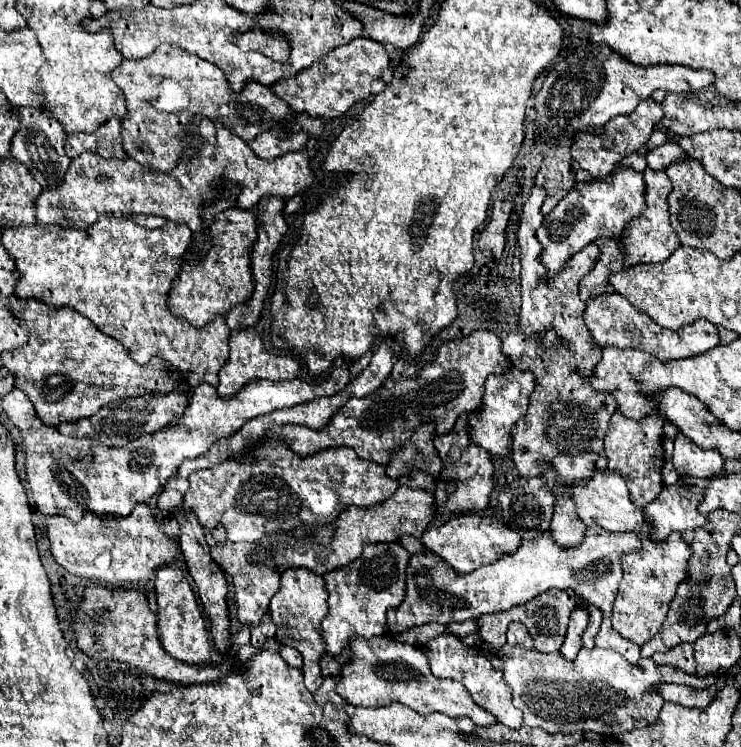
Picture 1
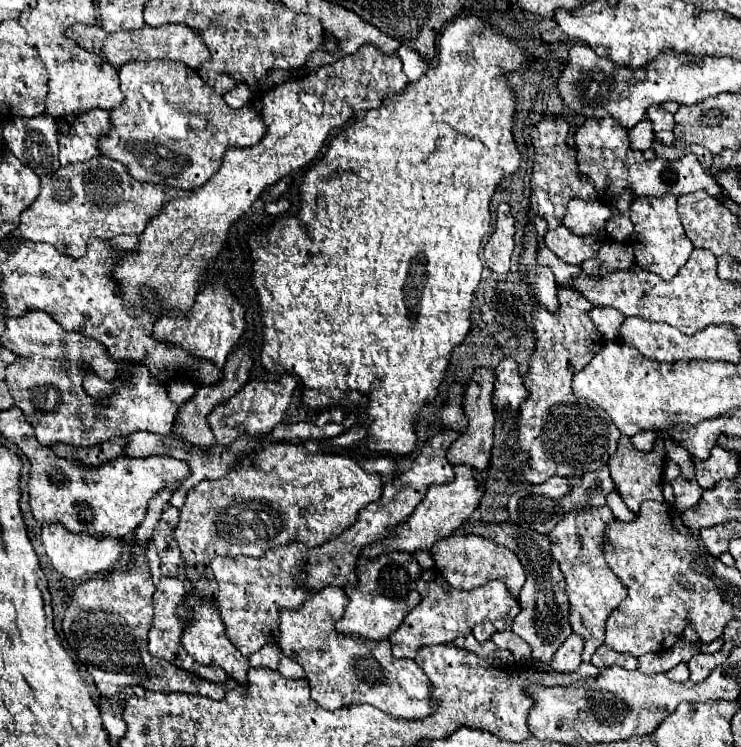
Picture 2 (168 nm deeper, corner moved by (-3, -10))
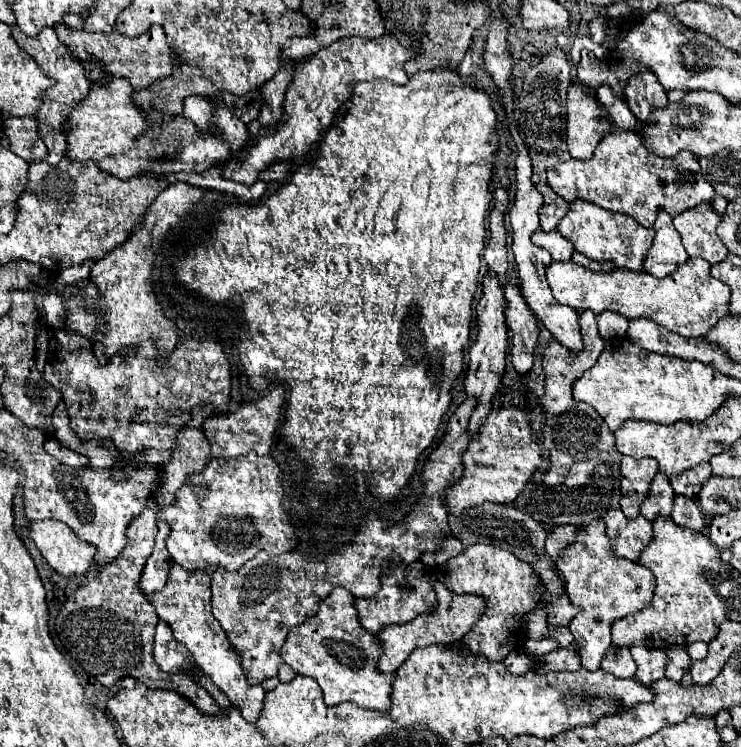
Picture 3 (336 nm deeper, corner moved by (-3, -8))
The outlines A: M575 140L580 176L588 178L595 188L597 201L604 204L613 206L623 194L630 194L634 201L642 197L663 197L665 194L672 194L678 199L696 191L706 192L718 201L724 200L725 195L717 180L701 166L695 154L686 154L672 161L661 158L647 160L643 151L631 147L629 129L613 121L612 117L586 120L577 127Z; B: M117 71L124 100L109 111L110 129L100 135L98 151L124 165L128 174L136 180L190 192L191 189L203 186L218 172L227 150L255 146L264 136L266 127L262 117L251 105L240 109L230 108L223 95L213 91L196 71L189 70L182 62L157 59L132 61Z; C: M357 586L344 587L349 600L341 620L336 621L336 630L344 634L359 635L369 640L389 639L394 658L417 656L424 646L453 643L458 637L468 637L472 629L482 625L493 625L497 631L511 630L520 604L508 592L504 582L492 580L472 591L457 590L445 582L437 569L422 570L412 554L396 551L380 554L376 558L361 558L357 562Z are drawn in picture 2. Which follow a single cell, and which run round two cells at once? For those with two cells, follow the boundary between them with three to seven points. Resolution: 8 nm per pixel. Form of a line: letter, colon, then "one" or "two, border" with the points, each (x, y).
A: one
B: one
C: two, border (423, 570), (416, 579), (416, 589), (420, 601), (399, 623), (389, 638)

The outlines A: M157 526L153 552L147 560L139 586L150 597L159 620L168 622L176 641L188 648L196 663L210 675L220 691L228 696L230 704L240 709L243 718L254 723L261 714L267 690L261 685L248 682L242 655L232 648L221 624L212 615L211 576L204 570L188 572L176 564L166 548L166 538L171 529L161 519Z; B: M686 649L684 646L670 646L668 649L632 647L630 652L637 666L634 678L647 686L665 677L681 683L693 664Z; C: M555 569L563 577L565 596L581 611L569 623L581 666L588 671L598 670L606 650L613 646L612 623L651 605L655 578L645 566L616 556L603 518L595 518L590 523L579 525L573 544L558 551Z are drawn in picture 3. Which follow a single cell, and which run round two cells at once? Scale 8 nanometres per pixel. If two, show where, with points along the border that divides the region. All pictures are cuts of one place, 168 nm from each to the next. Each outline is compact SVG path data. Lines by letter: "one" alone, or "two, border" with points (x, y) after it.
A: two, border (174, 562), (167, 573), (165, 583), (150, 596)
B: two, border (665, 649), (667, 655), (665, 676)
C: one

